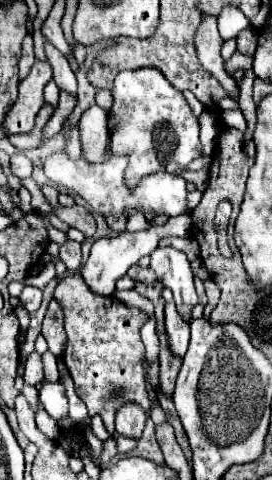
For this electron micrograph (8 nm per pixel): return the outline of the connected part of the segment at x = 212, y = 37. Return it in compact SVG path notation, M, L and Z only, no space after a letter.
M203 16L201 26L195 34L195 48L197 48L197 58L201 66L211 72L228 92L229 97L239 102L239 89L235 80L227 74L223 58L221 58L221 46L223 38L217 32L217 18L215 16Z

